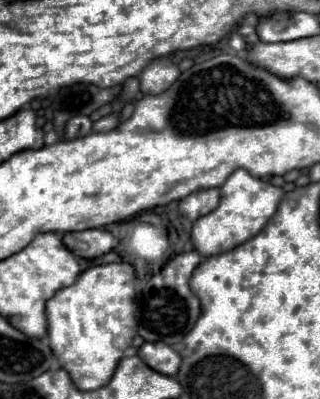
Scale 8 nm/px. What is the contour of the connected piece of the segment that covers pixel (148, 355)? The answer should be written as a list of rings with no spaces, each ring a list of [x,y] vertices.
[[[143,343],[137,351],[137,355],[155,371],[163,375],[177,375],[181,357],[177,355],[175,349],[171,349],[165,343]]]

